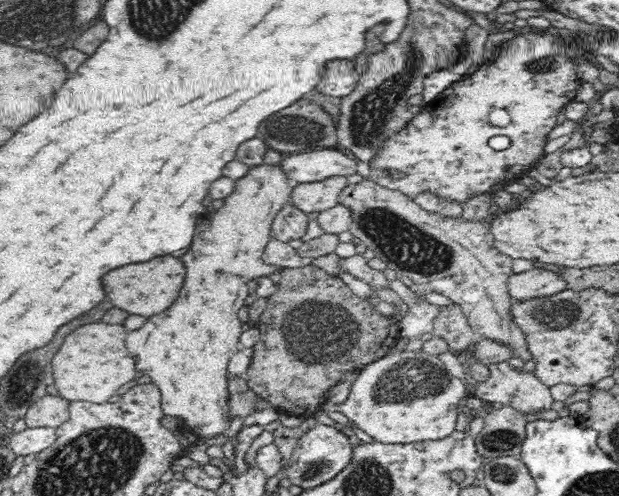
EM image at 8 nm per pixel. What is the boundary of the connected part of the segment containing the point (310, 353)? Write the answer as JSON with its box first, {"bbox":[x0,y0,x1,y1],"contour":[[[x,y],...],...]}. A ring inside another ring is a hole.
{"bbox":[247,266,401,417],"contour":[[[306,266],[297,268],[286,268],[281,273],[281,280],[279,282],[278,289],[274,294],[267,298],[266,308],[260,315],[260,318],[256,322],[256,328],[259,330],[258,341],[254,344],[254,358],[248,366],[247,379],[250,381],[250,385],[262,394],[264,400],[270,402],[279,411],[285,411],[289,414],[297,417],[313,415],[324,402],[328,400],[330,388],[337,382],[340,382],[342,375],[346,371],[358,370],[363,365],[369,362],[377,361],[378,359],[384,358],[388,348],[394,347],[401,334],[399,331],[398,323],[393,317],[386,317],[378,312],[375,312],[366,301],[357,297],[352,293],[348,285],[346,285],[342,279],[334,275],[330,275],[322,269],[318,269],[316,266]]]}

